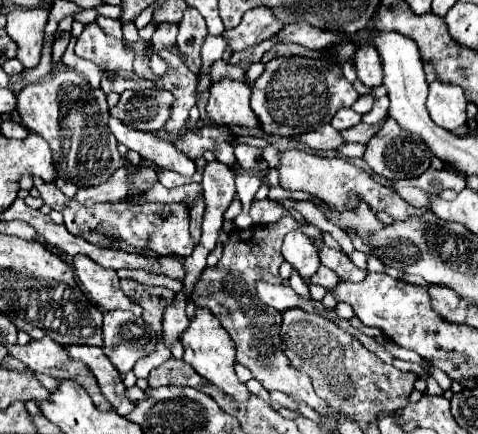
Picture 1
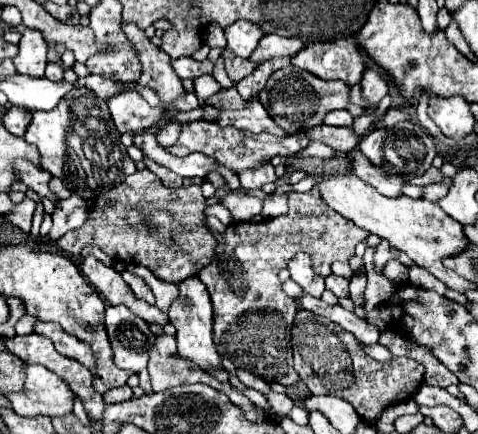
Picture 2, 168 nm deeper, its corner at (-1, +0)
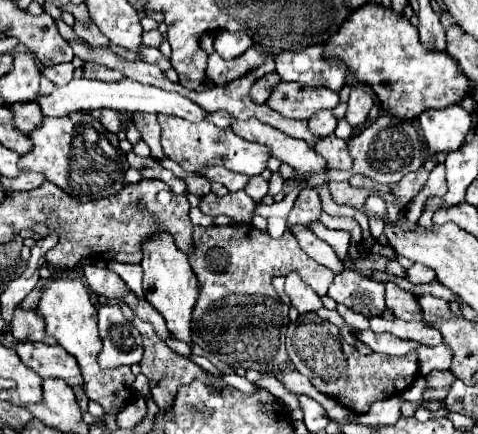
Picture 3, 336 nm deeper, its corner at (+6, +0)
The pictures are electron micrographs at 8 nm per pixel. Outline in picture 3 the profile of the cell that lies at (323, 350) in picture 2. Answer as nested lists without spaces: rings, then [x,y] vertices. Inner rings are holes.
[[[292,321],[286,333],[286,349],[298,373],[306,375],[320,393],[336,399],[340,405],[356,413],[368,413],[374,401],[402,395],[418,377],[416,351],[406,353],[404,357],[390,357],[380,353],[362,355],[340,335],[318,327],[318,321]]]

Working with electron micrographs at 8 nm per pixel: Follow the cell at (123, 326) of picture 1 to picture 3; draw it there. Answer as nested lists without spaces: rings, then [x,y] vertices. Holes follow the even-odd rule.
[[[118,303],[102,305],[98,309],[98,331],[104,345],[98,355],[100,367],[116,369],[120,365],[140,363],[142,337],[138,329],[124,317]]]

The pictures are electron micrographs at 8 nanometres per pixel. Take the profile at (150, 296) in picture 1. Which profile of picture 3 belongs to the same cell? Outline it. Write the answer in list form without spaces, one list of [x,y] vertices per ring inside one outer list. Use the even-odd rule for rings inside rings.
[[[110,261],[108,267],[124,279],[124,283],[130,287],[130,291],[132,291],[138,299],[144,299],[142,267],[140,267],[140,265],[126,265],[126,263],[114,263],[114,261]]]

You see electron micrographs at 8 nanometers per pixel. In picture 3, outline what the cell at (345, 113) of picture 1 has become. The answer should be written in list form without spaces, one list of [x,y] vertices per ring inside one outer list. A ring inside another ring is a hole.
[[[318,111],[316,115],[312,115],[312,119],[308,121],[308,127],[312,127],[314,135],[330,135],[336,129],[336,117],[332,111]]]

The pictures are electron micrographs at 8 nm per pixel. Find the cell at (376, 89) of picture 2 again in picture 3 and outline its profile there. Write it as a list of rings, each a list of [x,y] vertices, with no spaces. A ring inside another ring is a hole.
[[[362,83],[352,85],[352,93],[350,93],[350,99],[348,99],[348,111],[346,111],[348,123],[352,127],[364,125],[366,119],[368,119],[368,111],[372,109],[372,105],[374,105],[374,97],[368,91],[368,87],[362,85]]]

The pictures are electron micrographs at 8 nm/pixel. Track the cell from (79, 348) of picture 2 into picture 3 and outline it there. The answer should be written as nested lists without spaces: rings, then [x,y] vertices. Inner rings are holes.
[[[16,307],[10,331],[16,341],[42,341],[44,345],[58,345],[58,341],[44,331],[44,321],[36,315],[36,311],[22,311]]]

